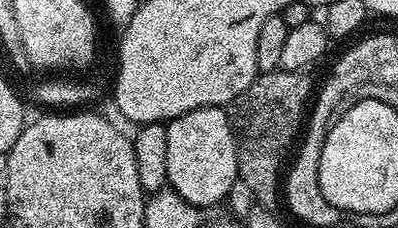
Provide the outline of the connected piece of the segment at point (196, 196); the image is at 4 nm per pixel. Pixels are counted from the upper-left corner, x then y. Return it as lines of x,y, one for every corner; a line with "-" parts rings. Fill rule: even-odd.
220,106
195,108
178,118
168,119
168,185
187,204
198,208
217,206
239,182
237,173
237,135
229,121
228,109

